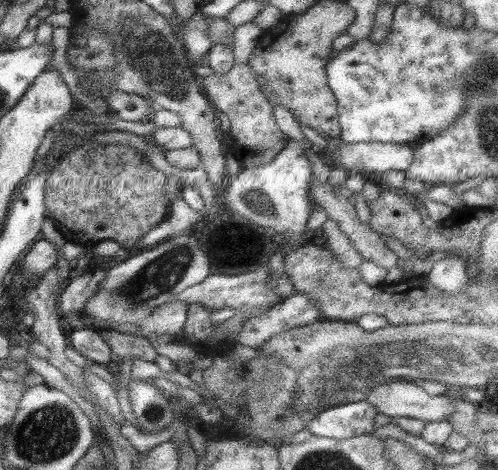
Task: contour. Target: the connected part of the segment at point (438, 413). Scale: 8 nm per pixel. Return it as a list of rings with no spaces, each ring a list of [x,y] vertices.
[[[406,379],[373,387],[362,401],[370,404],[376,414],[391,418],[415,418],[424,423],[445,420],[452,412],[447,395],[429,395]]]

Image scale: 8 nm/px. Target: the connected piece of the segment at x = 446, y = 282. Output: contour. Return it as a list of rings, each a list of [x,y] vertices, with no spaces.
[[[449,254],[439,255],[433,259],[433,264],[425,275],[425,279],[433,287],[449,295],[461,293],[461,289],[469,281],[465,273],[464,260]]]

